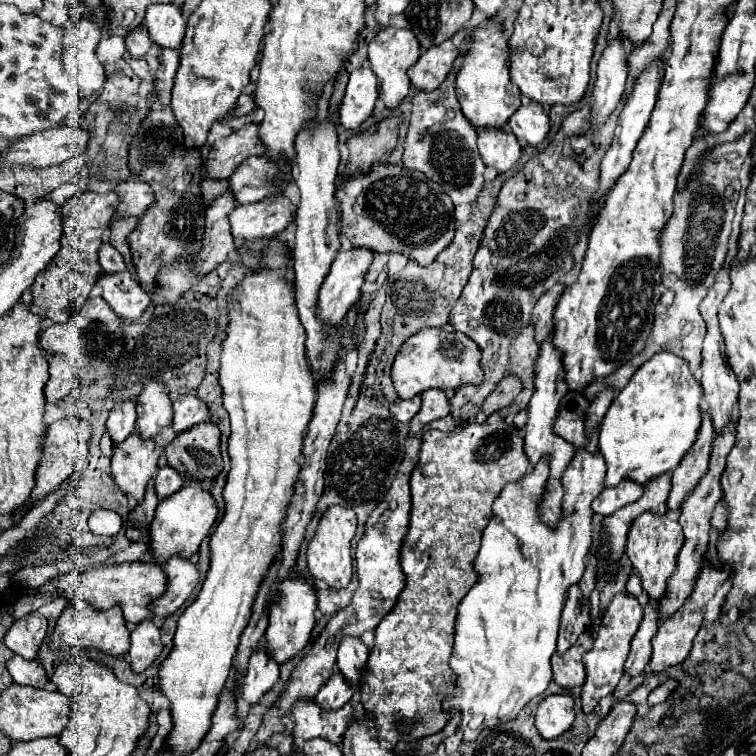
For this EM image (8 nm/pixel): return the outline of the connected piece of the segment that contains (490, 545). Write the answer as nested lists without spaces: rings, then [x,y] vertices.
[[[576,448],[574,458],[570,460],[566,472],[562,474],[562,518],[550,528],[540,520],[538,508],[548,490],[548,458],[542,458],[526,476],[518,482],[510,482],[502,488],[500,496],[492,506],[492,518],[482,532],[482,546],[474,560],[474,568],[478,574],[476,584],[464,596],[458,606],[456,626],[454,626],[454,650],[450,658],[450,668],[456,672],[456,692],[446,700],[444,708],[462,714],[460,730],[464,732],[464,740],[476,740],[476,736],[486,726],[496,726],[500,720],[506,722],[516,716],[526,700],[540,696],[550,680],[550,658],[556,652],[556,636],[560,624],[560,612],[568,594],[568,588],[580,582],[586,570],[586,558],[592,546],[592,500],[602,492],[606,476],[604,458],[598,452],[588,452],[584,448]]]

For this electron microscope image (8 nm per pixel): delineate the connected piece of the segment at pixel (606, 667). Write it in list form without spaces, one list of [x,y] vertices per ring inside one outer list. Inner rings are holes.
[[[620,594],[620,596],[612,598],[610,606],[604,612],[602,628],[598,630],[598,638],[594,640],[592,650],[588,650],[584,654],[586,680],[584,680],[582,692],[580,692],[580,708],[582,708],[582,712],[590,714],[596,708],[600,698],[604,698],[604,696],[614,692],[618,680],[624,674],[624,660],[628,656],[630,642],[632,642],[632,636],[636,634],[636,630],[640,626],[640,620],[642,620],[642,606],[634,596]]]

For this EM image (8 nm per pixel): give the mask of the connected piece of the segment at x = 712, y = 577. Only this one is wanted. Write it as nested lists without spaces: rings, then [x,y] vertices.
[[[702,560],[700,576],[696,578],[696,584],[694,584],[692,594],[690,594],[688,600],[682,604],[682,608],[658,628],[656,636],[652,638],[650,668],[652,668],[654,672],[662,672],[662,670],[666,670],[666,668],[670,668],[670,666],[676,666],[676,664],[680,664],[680,662],[688,656],[688,652],[690,652],[690,648],[692,648],[692,640],[694,640],[694,636],[698,634],[698,630],[700,630],[700,626],[702,626],[702,620],[704,620],[704,606],[706,606],[706,602],[714,596],[718,584],[722,584],[722,582],[728,578],[728,574],[730,574],[728,568],[714,568],[714,566],[710,566],[706,560]]]

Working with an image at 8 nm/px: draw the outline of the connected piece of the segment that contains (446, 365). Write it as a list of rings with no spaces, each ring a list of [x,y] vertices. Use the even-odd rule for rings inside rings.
[[[426,328],[410,336],[394,358],[392,364],[392,382],[400,398],[390,404],[390,412],[400,422],[410,422],[414,414],[420,410],[420,396],[424,390],[456,390],[462,384],[480,384],[482,368],[480,368],[480,350],[468,336],[460,332],[446,332],[442,328]]]

